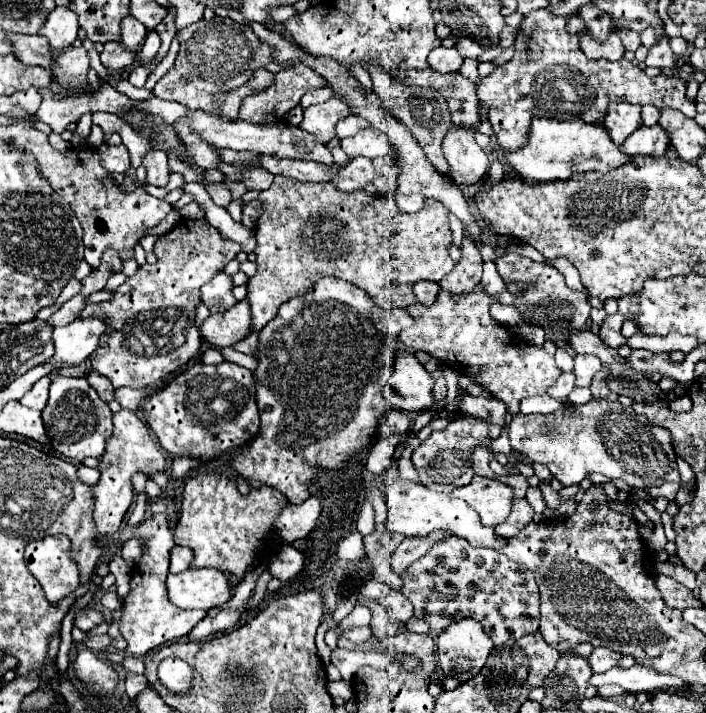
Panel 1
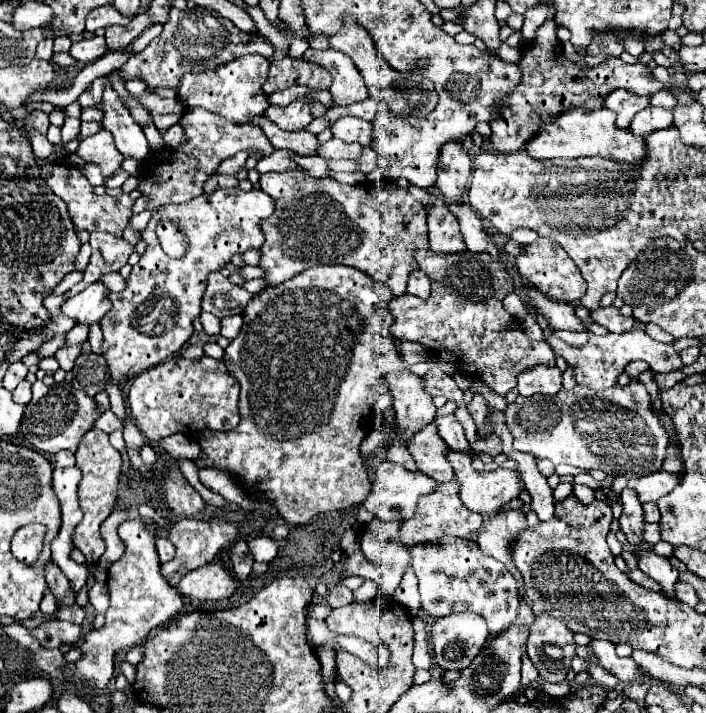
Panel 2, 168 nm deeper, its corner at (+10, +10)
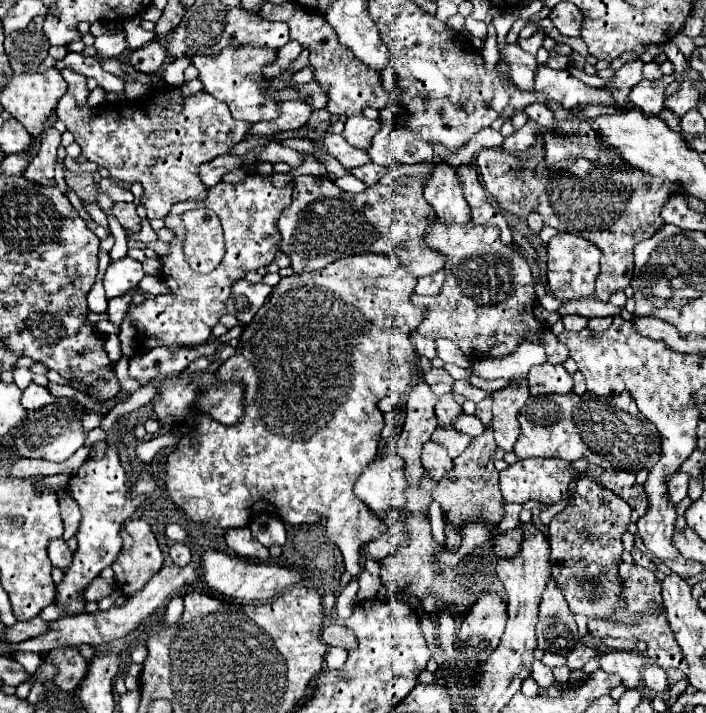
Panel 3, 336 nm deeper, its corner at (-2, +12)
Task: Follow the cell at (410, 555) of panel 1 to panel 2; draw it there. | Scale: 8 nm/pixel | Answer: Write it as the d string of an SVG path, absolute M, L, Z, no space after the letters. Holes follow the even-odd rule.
M444 482L436 486L436 494L422 498L420 506L418 506L418 514L408 520L402 522L402 546L414 546L416 542L426 542L432 538L444 538L444 536L458 536L458 538L470 538L472 534L476 534L476 530L480 530L480 526L484 524L484 518L480 514L472 514L468 510L464 510L464 504L458 498L458 490L456 490L456 482Z

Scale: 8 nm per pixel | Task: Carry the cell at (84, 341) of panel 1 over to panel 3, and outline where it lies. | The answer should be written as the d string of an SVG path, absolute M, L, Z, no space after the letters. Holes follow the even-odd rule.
M128 256L110 262L106 276L104 276L104 288L106 288L106 298L116 298L122 296L128 290L134 290L138 282L144 278L142 262L132 260Z

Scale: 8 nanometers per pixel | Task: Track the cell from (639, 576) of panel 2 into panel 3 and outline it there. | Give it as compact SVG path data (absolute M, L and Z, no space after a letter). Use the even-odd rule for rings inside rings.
M618 564L618 580L620 580L620 596L626 602L630 612L644 612L648 604L662 604L660 590L662 586L656 582L654 572L636 566L636 564Z

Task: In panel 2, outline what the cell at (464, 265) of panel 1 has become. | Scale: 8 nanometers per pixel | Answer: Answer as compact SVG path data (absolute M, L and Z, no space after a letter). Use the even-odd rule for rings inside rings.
M432 198L432 208L428 210L428 230L430 230L432 252L460 254L462 250L466 250L464 238L460 234L458 218L438 198Z

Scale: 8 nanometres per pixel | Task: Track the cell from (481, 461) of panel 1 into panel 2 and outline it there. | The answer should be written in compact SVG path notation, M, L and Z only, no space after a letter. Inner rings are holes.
M454 414L436 418L434 422L436 422L438 430L440 430L440 436L444 438L444 442L446 442L452 450L470 454L470 444L468 444L468 440L466 440L466 436L464 436L464 428L462 428L462 424L454 418Z

